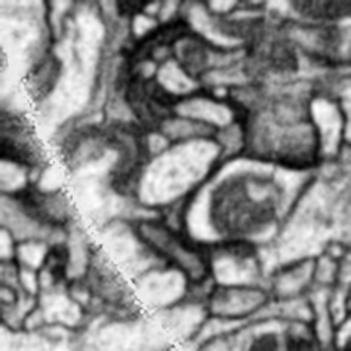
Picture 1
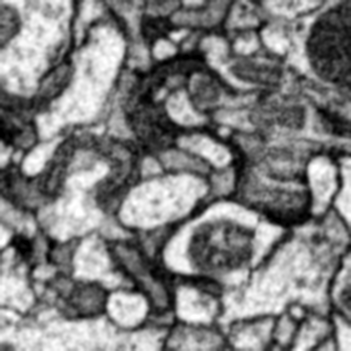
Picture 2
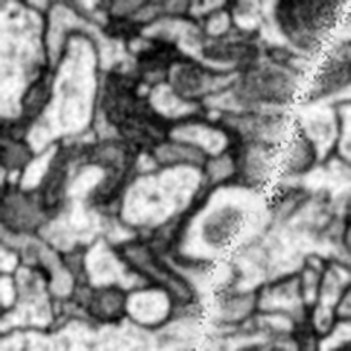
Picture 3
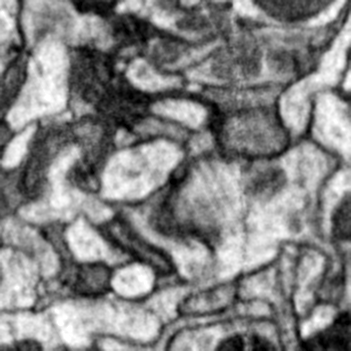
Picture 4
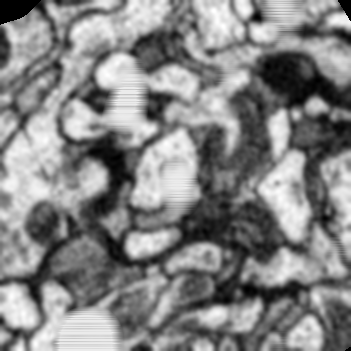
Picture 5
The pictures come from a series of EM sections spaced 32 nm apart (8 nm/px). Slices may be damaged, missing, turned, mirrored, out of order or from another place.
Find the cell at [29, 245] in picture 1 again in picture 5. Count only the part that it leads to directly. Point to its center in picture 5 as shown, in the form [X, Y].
[265, 31]

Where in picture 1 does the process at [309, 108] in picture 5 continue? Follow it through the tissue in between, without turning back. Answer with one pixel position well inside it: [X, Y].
[8, 176]

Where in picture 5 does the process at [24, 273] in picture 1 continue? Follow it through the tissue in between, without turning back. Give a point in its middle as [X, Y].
[242, 6]

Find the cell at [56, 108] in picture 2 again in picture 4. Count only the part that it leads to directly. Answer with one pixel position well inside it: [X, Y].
[46, 93]

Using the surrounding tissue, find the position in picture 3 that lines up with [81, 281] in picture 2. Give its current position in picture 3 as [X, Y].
[97, 288]

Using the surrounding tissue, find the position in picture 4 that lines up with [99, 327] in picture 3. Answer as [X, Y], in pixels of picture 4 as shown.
[85, 305]

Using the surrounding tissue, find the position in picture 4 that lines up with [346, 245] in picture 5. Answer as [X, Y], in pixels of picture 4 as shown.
[14, 17]

